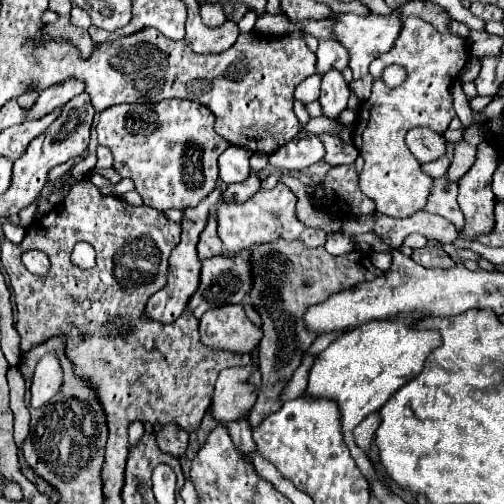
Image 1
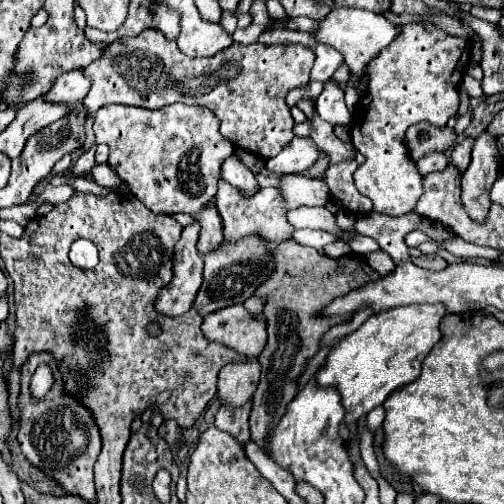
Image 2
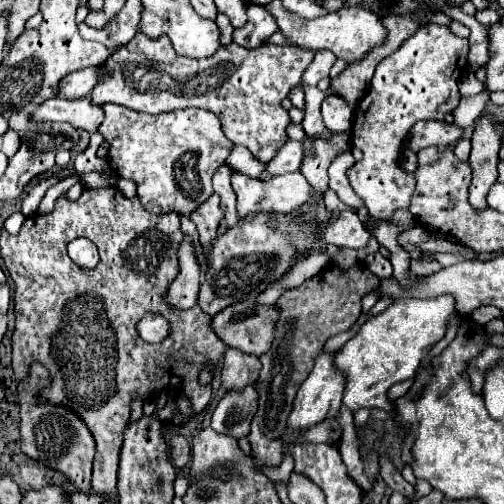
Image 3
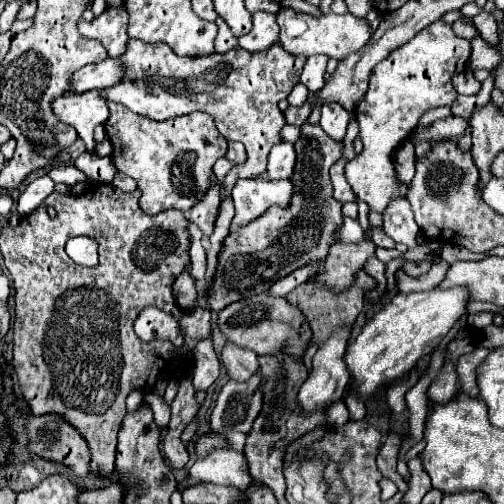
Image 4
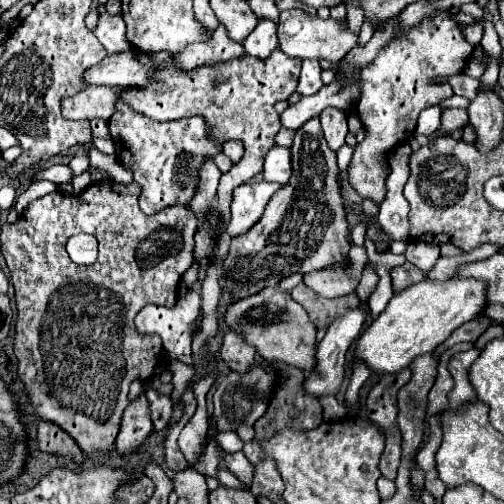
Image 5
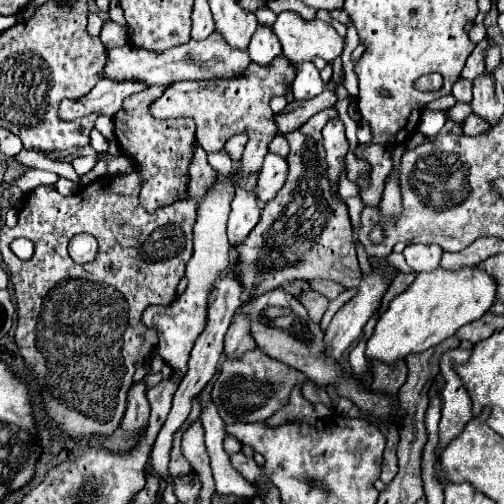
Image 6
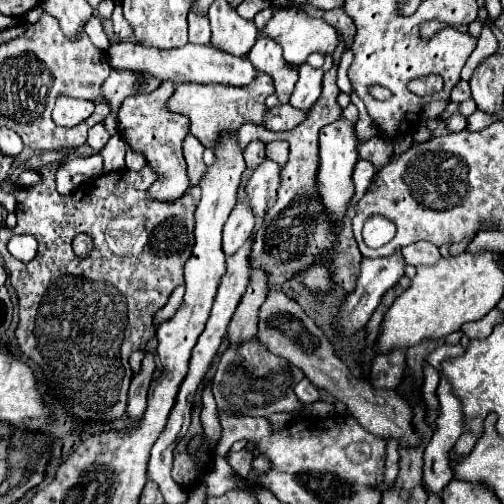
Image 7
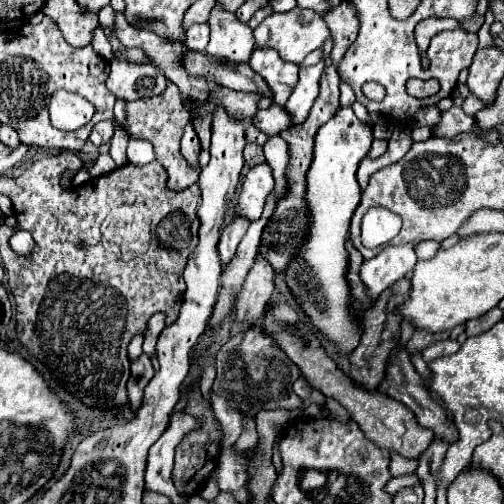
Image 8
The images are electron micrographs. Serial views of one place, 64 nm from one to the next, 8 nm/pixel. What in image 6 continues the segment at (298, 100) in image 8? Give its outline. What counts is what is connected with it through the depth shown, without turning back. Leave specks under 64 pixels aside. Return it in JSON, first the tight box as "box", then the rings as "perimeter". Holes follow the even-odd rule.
{"box":[292,62,324,100],"perimeter":[[[304,62],[298,66],[298,74],[296,80],[292,84],[292,94],[296,100],[308,100],[316,94],[320,94],[324,90],[322,78],[318,68],[312,62]]]}

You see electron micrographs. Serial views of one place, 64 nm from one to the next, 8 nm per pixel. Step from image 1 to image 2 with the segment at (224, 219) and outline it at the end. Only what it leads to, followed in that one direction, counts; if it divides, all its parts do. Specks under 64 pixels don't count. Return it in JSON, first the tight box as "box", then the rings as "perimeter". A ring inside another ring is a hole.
{"box":[216,182,294,242],"perimeter":[[[220,182],[218,184],[218,194],[216,194],[216,208],[222,218],[222,228],[224,228],[224,240],[226,242],[238,242],[248,236],[258,236],[264,242],[282,242],[290,240],[294,234],[294,226],[288,222],[288,210],[286,210],[286,200],[280,192],[278,186],[262,188],[250,198],[240,198],[230,184]]]}

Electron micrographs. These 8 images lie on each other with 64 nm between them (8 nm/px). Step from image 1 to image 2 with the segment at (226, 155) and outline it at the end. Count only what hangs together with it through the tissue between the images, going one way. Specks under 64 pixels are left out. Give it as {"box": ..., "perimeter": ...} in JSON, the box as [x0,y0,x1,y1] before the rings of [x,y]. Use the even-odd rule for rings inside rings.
{"box":[220,152,260,196],"perimeter":[[[234,152],[230,154],[222,166],[220,166],[220,178],[228,184],[232,184],[234,188],[240,188],[246,192],[246,196],[252,196],[254,192],[260,190],[254,174],[250,172],[250,168],[240,160],[240,156]]]}

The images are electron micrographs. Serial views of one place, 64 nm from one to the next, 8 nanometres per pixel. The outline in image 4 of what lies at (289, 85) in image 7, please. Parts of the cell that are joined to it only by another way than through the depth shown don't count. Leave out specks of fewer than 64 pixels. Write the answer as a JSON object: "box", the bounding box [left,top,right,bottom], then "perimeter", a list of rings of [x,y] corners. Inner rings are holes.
{"box":[237,10,280,52],"perimeter":[[[258,10],[252,14],[252,18],[252,29],[237,38],[239,45],[246,48],[248,52],[258,52],[258,50],[264,50],[264,48],[276,44],[278,32],[280,32],[276,14]]]}

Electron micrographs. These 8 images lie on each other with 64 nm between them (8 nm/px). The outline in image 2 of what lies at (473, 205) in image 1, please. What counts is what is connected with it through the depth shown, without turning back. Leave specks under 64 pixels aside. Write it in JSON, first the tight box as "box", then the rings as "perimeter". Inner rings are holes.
{"box":[460,132,500,224],"perimeter":[[[482,132],[474,142],[472,162],[468,170],[462,174],[462,196],[460,196],[464,210],[478,224],[484,224],[484,220],[488,218],[488,210],[492,204],[488,188],[492,188],[498,168],[500,156],[496,138]]]}

